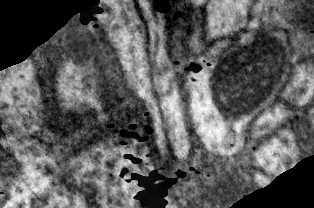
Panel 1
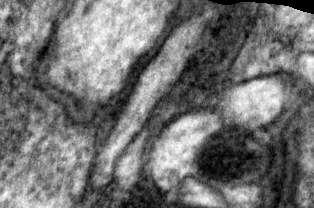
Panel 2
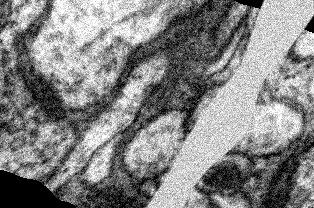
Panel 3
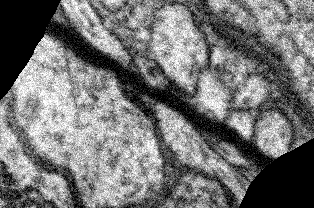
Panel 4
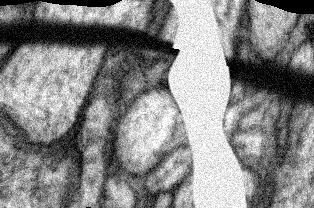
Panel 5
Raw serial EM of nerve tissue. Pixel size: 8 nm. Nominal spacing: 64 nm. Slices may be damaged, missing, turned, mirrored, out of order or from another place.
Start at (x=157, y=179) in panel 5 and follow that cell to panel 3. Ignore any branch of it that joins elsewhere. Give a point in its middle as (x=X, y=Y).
(x=192, y=204)

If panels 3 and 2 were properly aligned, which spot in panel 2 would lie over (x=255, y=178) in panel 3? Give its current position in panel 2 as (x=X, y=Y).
(x=250, y=160)

